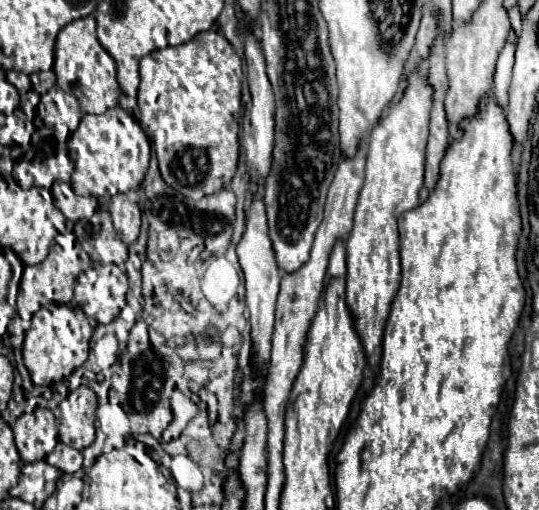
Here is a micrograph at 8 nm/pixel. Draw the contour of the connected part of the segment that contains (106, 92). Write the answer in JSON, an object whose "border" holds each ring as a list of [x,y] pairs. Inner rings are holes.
{"border":[[[86,16],[66,24],[58,38],[56,38],[56,52],[54,52],[54,74],[58,78],[58,86],[64,92],[72,92],[82,112],[86,114],[100,114],[108,108],[118,106],[120,86],[116,80],[116,62],[114,58],[102,48],[96,38],[96,20],[94,16]]]}

